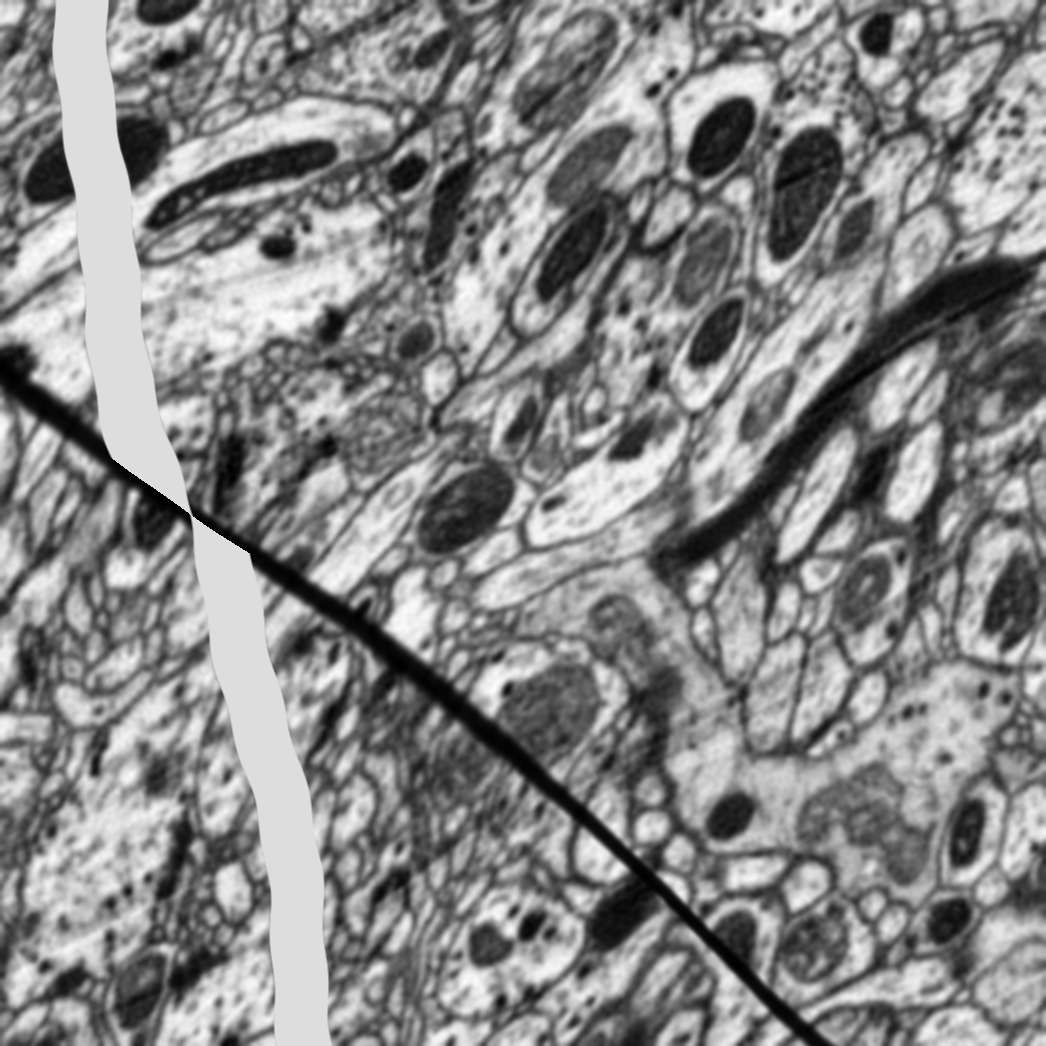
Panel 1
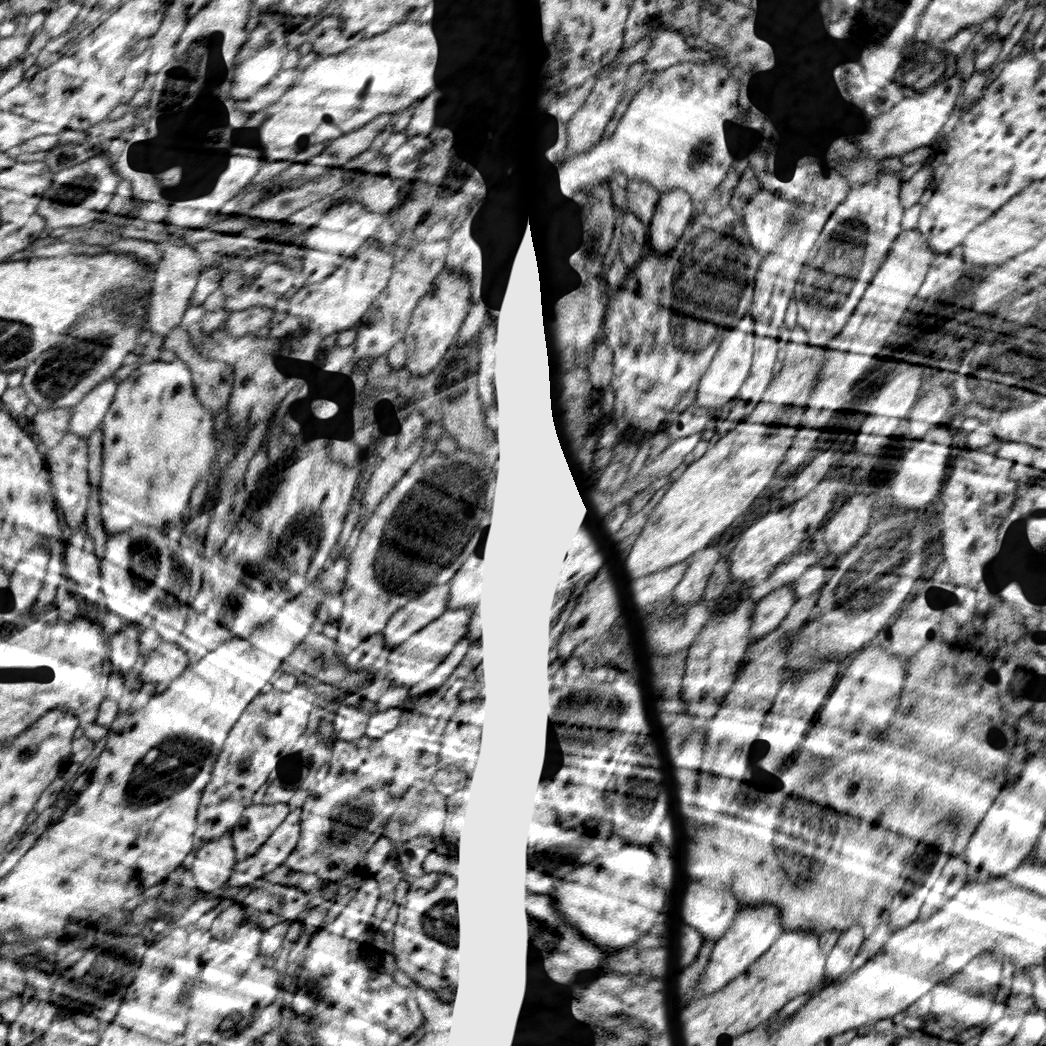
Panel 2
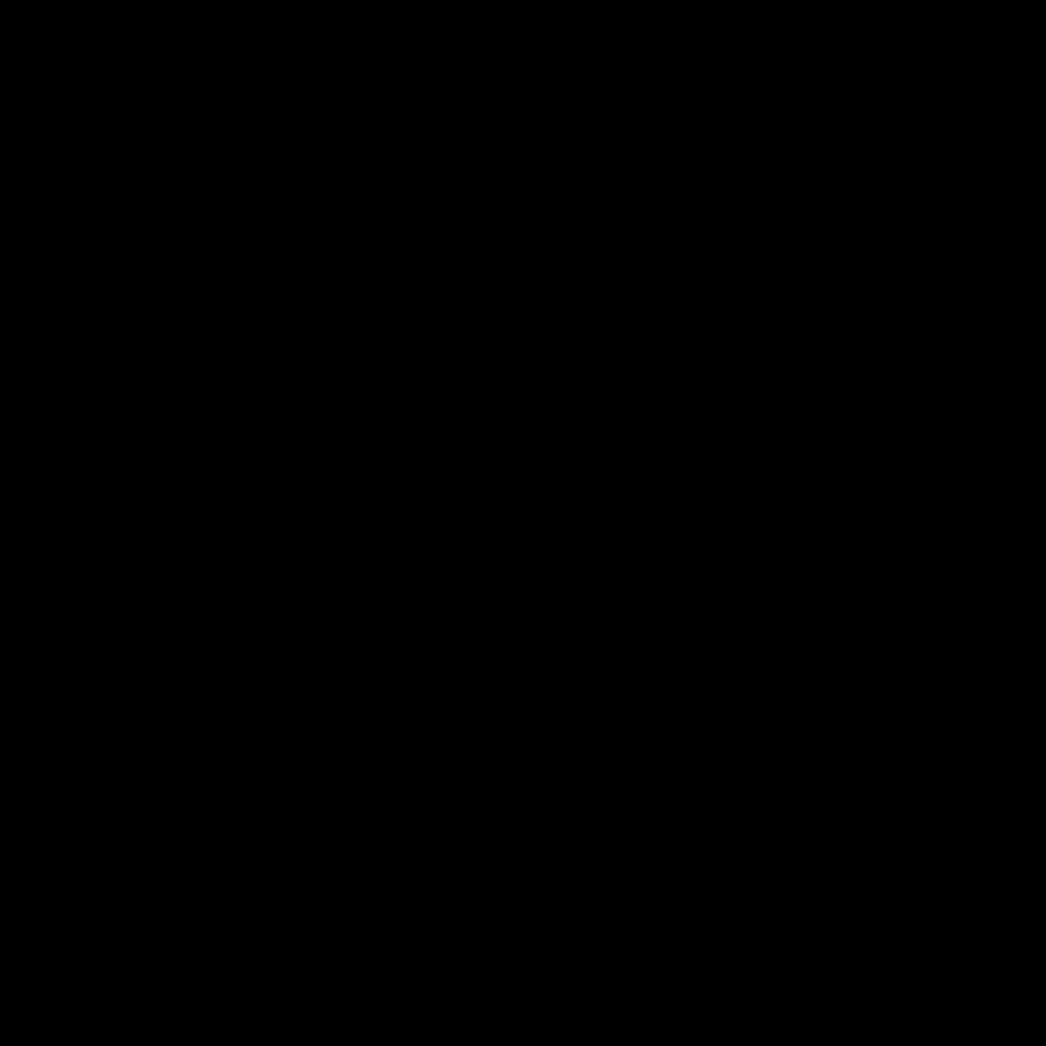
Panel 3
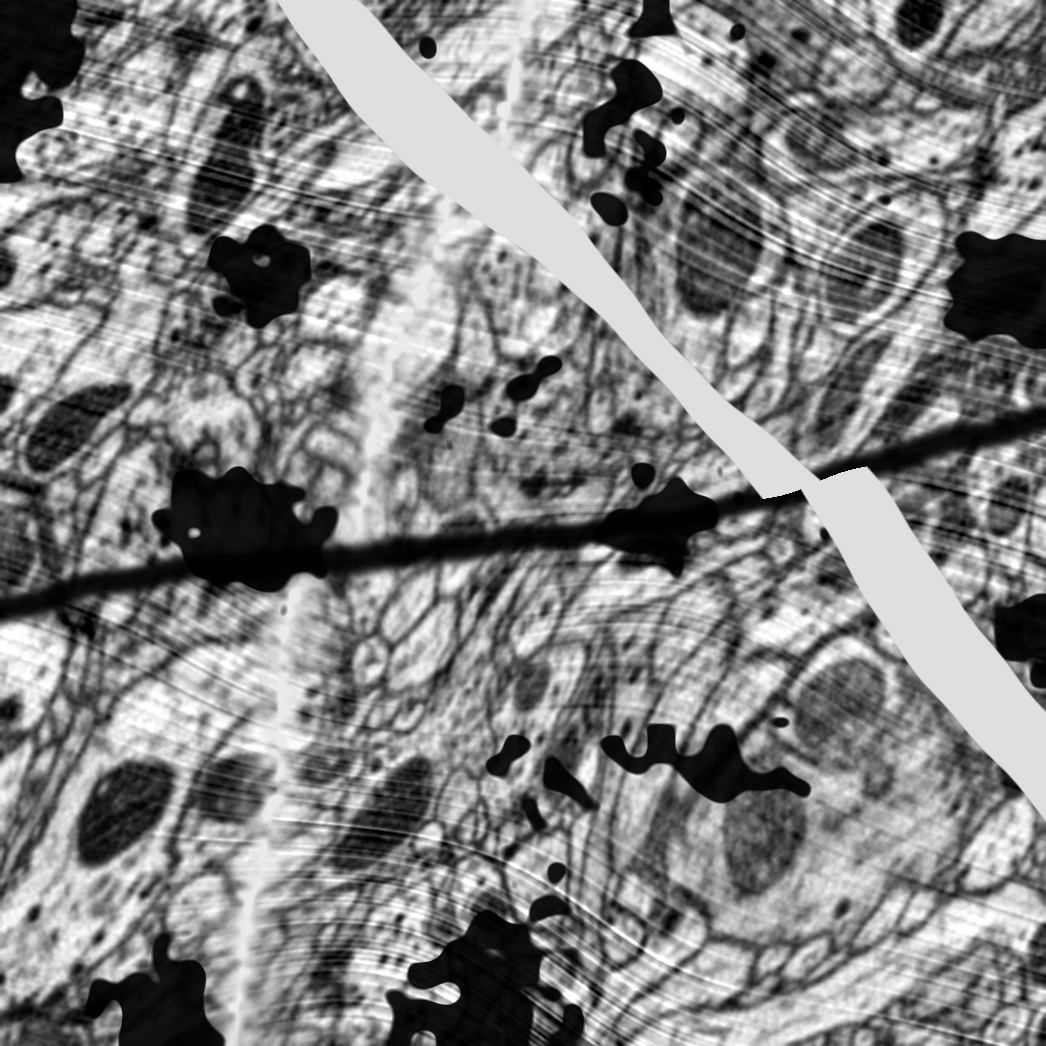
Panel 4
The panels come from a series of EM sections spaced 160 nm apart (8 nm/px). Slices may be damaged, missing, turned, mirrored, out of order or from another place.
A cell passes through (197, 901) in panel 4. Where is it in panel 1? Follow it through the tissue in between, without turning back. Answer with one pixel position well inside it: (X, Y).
(233, 892)

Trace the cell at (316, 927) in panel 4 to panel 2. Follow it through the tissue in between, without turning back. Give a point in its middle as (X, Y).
(269, 905)

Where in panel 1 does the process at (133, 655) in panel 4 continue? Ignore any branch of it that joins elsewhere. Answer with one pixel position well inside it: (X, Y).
(122, 663)

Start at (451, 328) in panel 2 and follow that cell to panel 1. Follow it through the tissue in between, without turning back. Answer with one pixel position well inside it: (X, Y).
(438, 380)

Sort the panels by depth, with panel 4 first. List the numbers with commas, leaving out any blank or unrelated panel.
4, 2, 1

